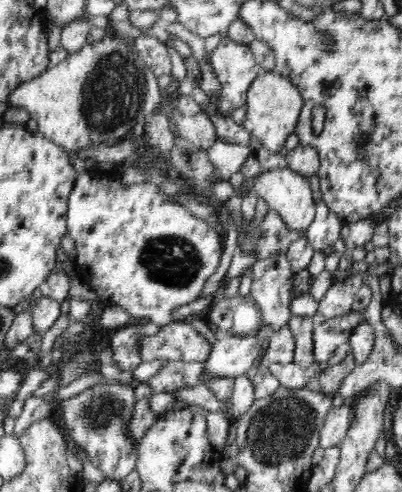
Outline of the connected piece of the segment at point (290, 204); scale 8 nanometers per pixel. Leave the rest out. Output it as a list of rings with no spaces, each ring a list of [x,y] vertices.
[[[290,167],[283,169],[263,170],[257,177],[251,181],[251,189],[256,197],[261,198],[268,203],[268,207],[280,215],[280,219],[284,221],[284,225],[288,229],[303,232],[313,224],[316,204],[312,197],[312,189],[310,189],[310,181],[302,174],[298,174]]]

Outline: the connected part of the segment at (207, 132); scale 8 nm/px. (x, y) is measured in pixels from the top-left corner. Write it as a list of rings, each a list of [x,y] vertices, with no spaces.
[[[173,109],[172,114],[177,122],[175,129],[178,137],[190,141],[204,151],[207,151],[216,142],[216,129],[204,112],[199,111],[194,116],[182,116],[177,109]]]

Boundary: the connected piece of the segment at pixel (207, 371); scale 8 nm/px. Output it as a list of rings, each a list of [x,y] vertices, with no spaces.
[[[267,325],[255,336],[231,337],[220,335],[212,345],[203,366],[203,378],[240,378],[257,365],[262,345],[274,334]]]

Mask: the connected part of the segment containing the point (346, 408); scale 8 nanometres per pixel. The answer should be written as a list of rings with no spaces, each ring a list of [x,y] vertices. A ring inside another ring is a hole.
[[[340,400],[337,405],[332,406],[326,415],[324,424],[319,432],[319,446],[324,450],[339,446],[343,436],[349,429],[350,410],[352,410],[353,401]]]

